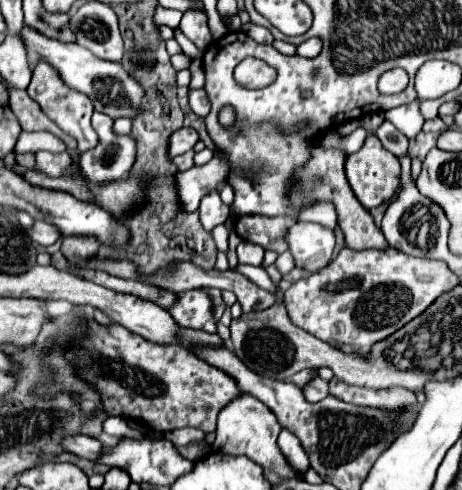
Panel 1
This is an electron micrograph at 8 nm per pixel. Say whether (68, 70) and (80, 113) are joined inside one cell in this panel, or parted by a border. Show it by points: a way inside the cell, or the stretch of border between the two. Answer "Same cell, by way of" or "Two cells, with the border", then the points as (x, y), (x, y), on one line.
Two cells, with the border (38, 60), (47, 61), (47, 64), (50, 64), (59, 73), (61, 80), (68, 87), (89, 96), (94, 104), (94, 111)

